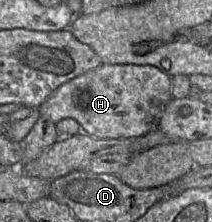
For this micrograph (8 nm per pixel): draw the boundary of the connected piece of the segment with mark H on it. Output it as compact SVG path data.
M101 64L100 66L62 84L38 108L40 117L57 123L71 118L79 123L81 132L94 138L136 138L156 127L166 105L172 100L171 78L152 65Z

